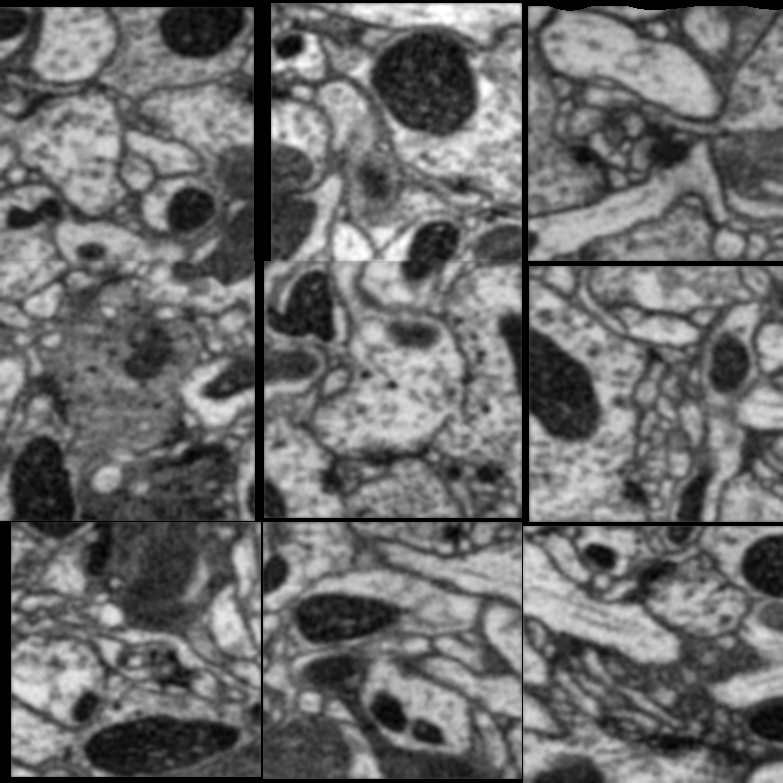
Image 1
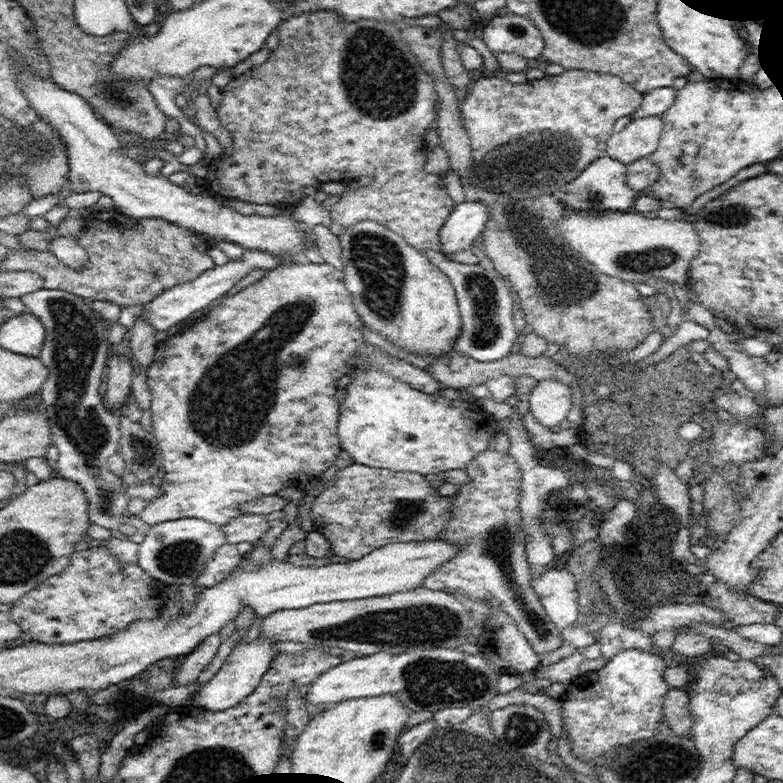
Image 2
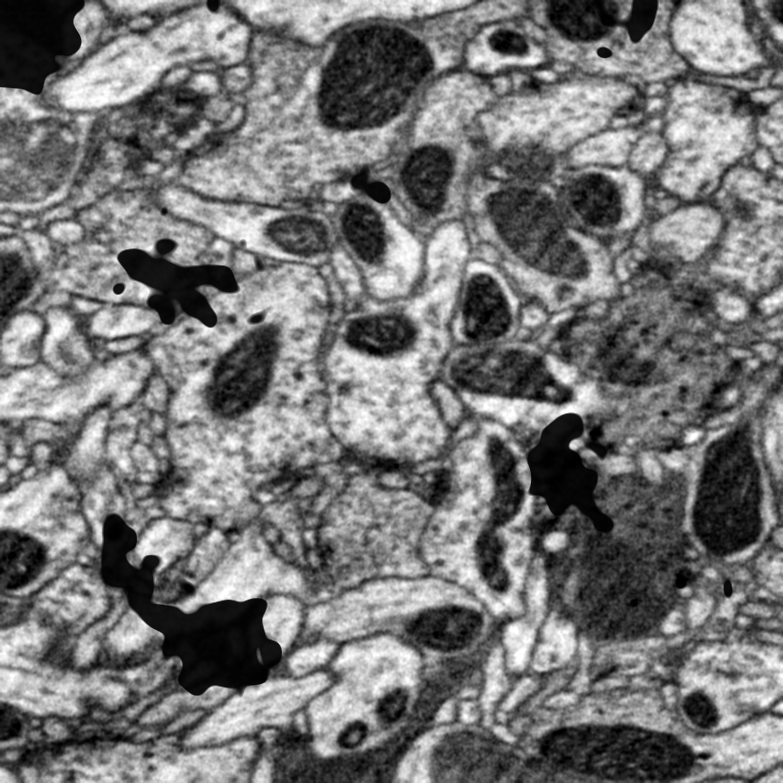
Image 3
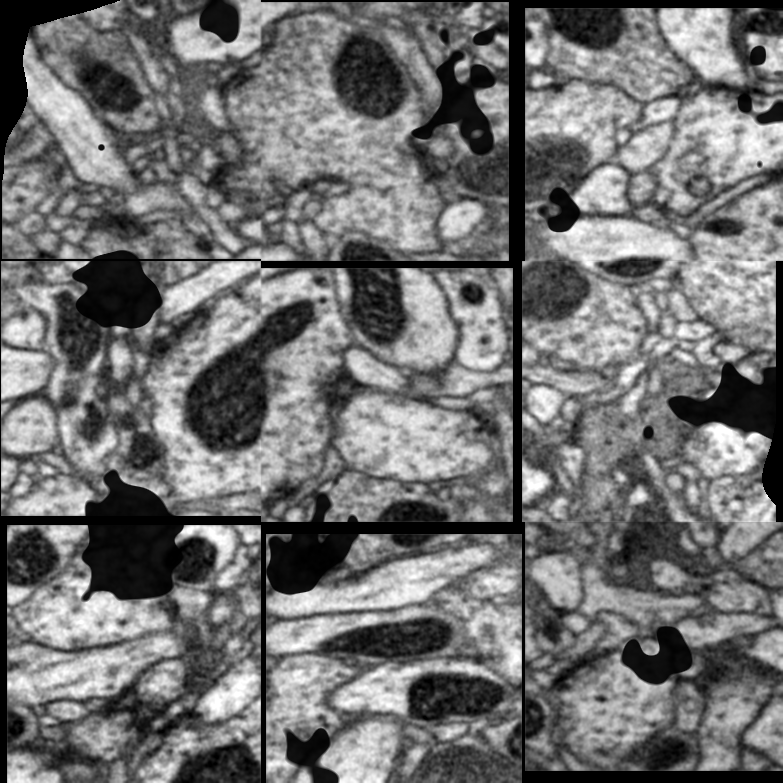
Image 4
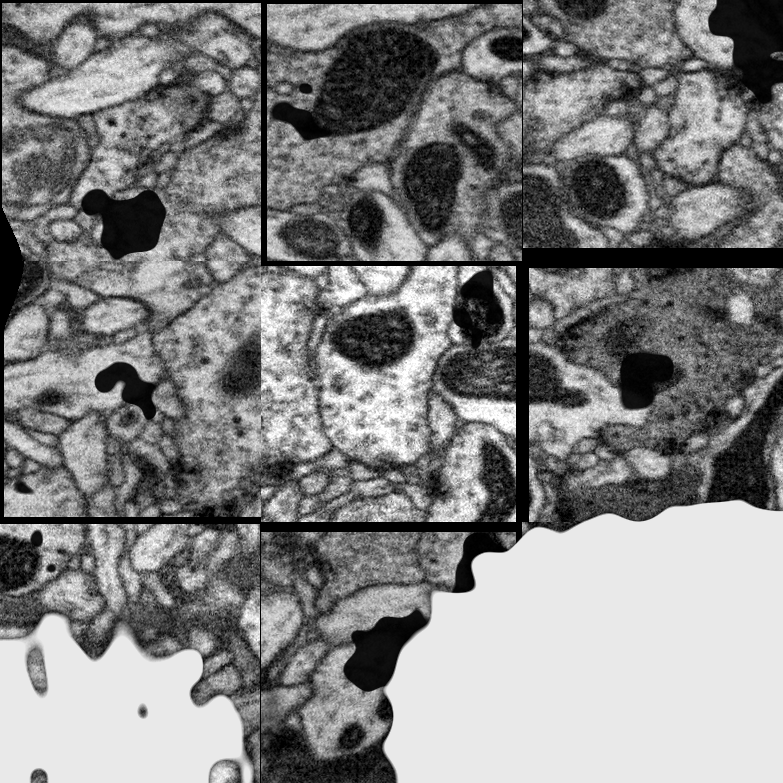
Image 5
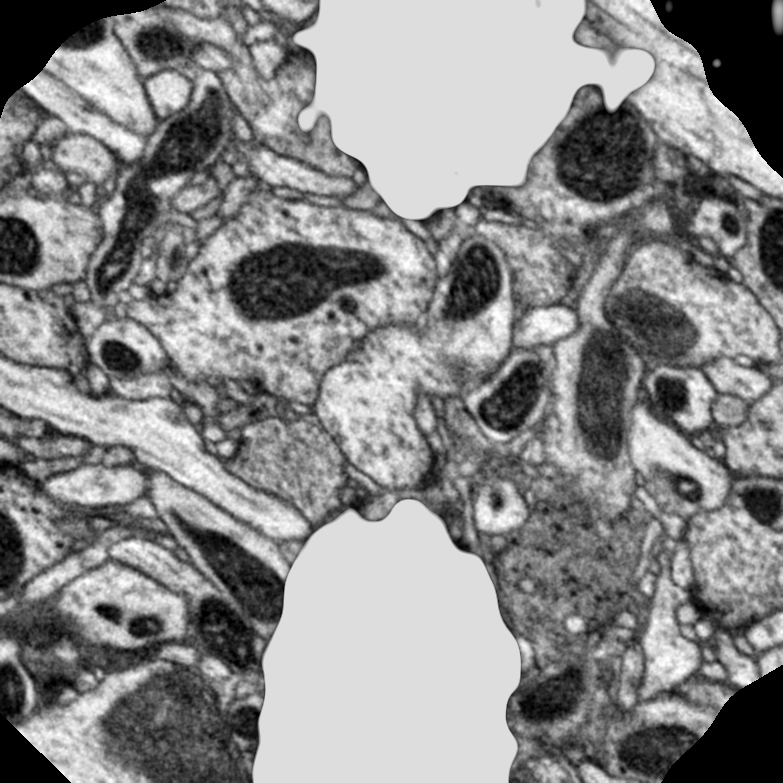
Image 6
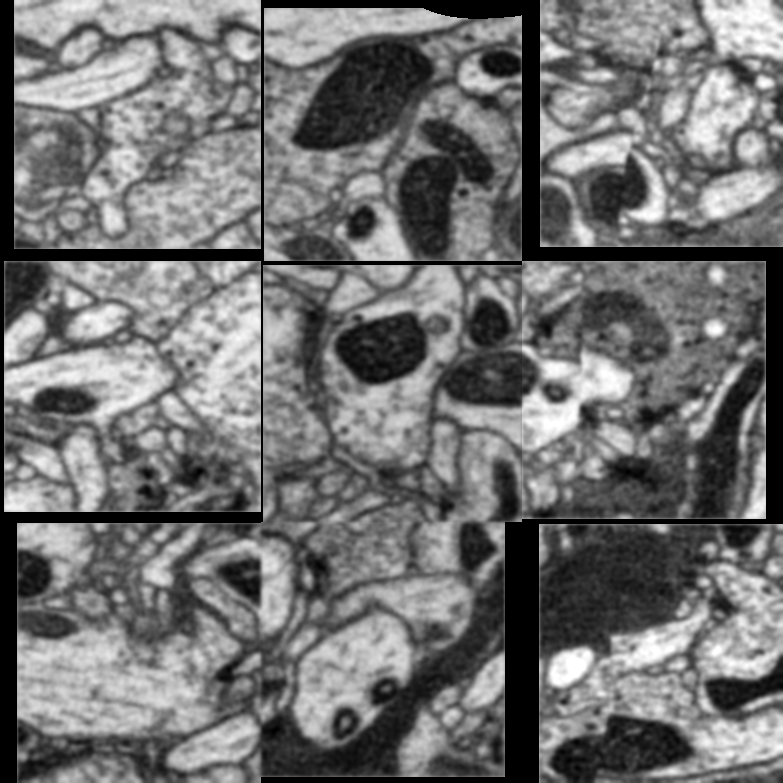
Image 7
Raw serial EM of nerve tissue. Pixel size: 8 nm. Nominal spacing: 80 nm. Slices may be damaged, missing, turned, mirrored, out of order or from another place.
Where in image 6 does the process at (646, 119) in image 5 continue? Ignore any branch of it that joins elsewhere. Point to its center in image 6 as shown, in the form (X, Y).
(730, 411)

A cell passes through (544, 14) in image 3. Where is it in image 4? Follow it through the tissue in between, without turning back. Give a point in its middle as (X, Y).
(603, 27)

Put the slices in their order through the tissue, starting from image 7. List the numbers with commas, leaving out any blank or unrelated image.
7, 5, 3, 1, 6, 2, 4

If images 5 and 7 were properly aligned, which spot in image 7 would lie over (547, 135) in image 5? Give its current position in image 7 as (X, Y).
(562, 145)

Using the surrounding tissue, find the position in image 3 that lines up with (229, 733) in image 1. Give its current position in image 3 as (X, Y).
(554, 744)

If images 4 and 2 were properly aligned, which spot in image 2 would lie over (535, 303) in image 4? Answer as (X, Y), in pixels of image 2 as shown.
(542, 304)

